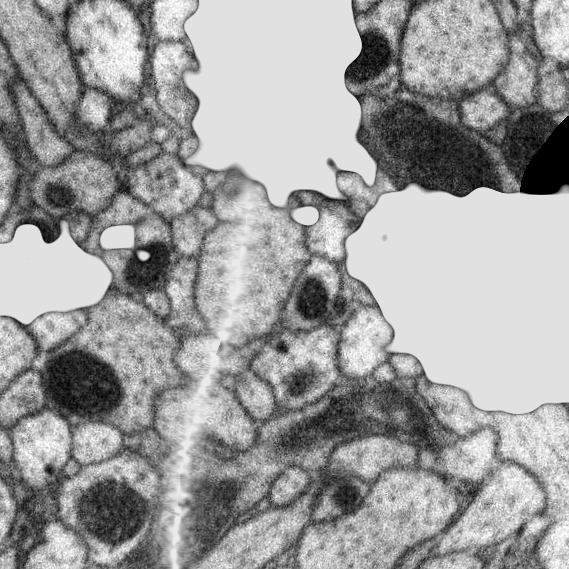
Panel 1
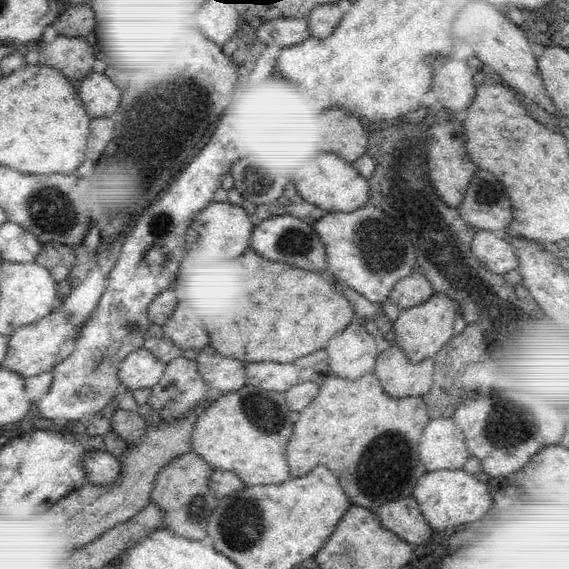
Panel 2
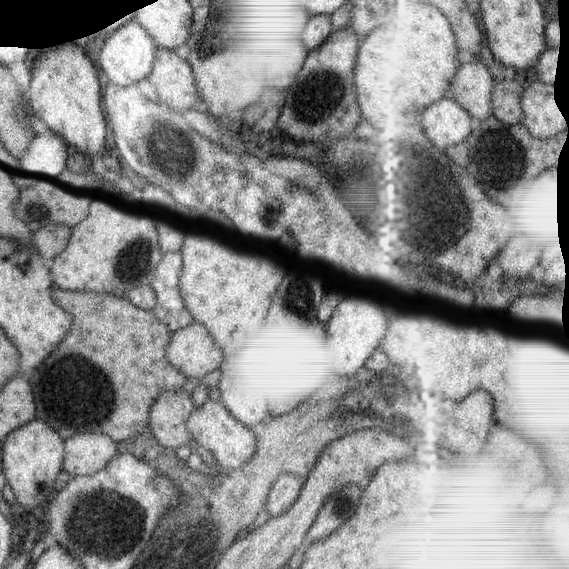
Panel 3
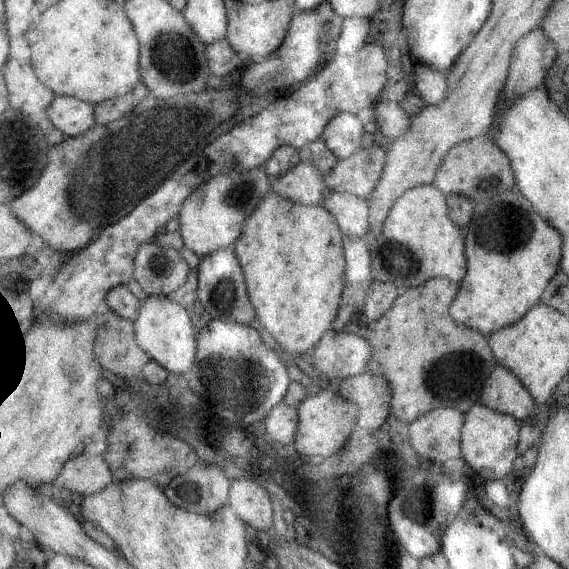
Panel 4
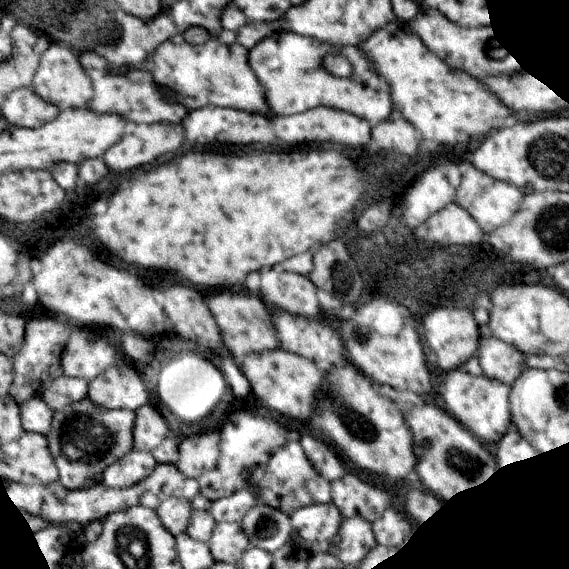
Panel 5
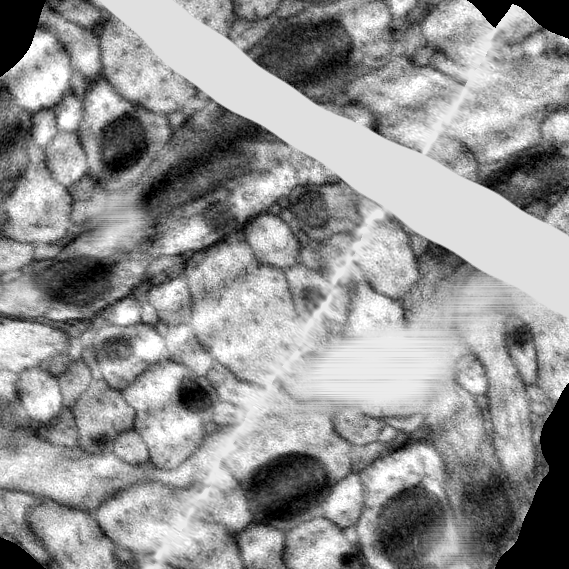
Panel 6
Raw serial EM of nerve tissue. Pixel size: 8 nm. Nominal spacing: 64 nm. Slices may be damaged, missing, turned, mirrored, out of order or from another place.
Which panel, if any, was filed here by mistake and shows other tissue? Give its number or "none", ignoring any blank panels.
5

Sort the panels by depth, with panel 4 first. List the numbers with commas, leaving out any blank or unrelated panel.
4, 2, 1, 3, 6

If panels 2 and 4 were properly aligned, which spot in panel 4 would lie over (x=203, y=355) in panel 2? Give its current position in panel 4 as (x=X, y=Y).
(x=332, y=203)

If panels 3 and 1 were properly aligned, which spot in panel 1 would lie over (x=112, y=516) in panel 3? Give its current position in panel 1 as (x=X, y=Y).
(x=116, y=505)

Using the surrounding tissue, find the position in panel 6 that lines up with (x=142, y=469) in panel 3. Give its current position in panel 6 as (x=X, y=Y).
(x=381, y=467)

